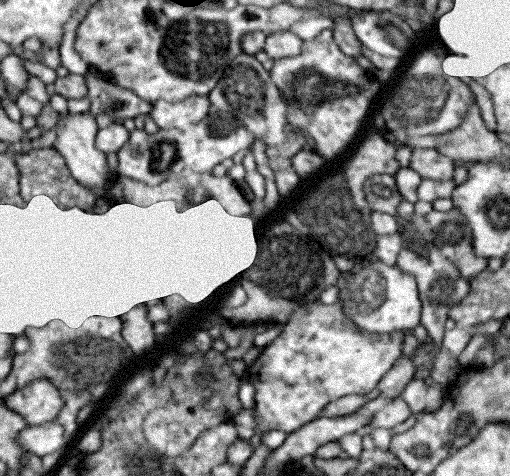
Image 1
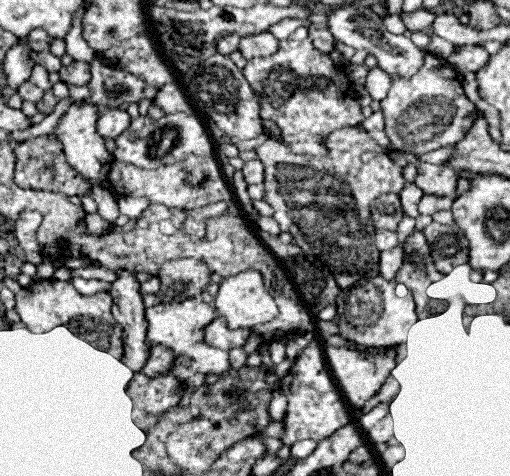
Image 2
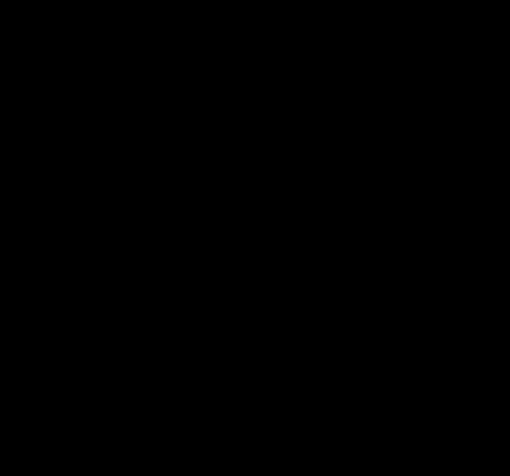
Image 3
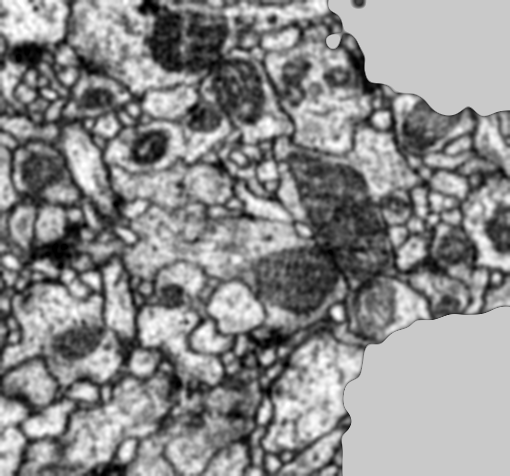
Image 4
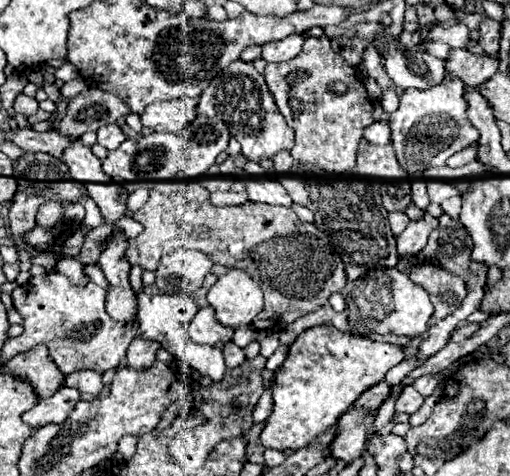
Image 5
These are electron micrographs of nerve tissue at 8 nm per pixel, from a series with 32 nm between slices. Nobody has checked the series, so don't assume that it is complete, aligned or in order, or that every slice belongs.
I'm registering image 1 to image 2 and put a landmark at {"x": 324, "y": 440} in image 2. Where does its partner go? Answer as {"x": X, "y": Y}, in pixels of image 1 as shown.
{"x": 292, "y": 433}

